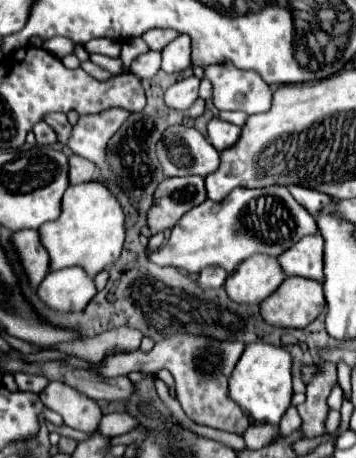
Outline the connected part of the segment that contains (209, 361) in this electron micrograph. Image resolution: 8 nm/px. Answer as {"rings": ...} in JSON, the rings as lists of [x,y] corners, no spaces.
{"rings":[[[175,334],[157,344],[159,346],[155,346],[151,352],[137,350],[131,354],[107,356],[97,366],[91,366],[91,370],[105,378],[117,378],[129,376],[131,372],[157,372],[165,368],[173,374],[175,388],[179,390],[179,404],[193,422],[235,434],[241,434],[249,426],[247,416],[241,412],[239,404],[227,396],[227,380],[245,348],[241,342],[219,342],[205,336]]]}

